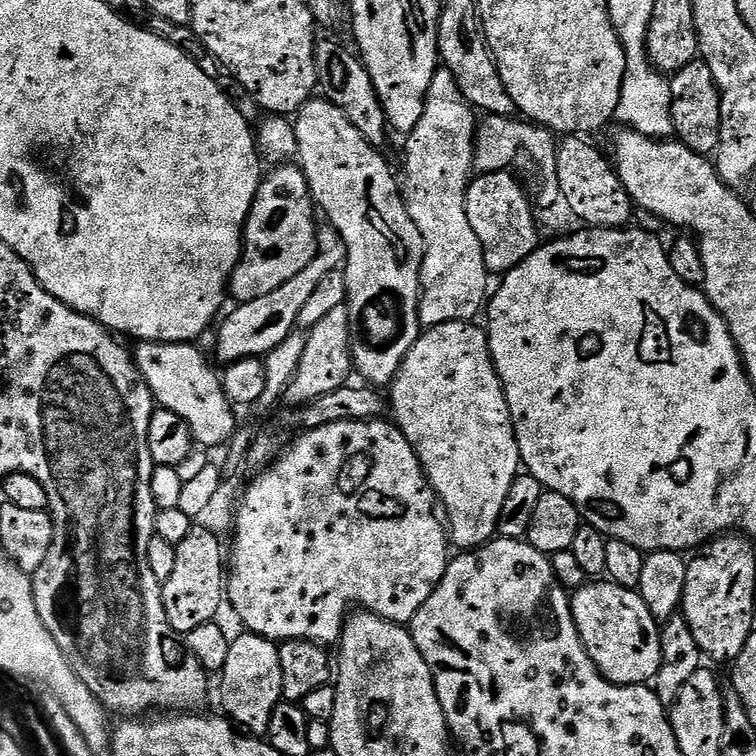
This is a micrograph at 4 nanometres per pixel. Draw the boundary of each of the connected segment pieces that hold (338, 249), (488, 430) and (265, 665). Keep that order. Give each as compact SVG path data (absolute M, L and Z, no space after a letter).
M331 230L321 231L316 256L305 268L294 274L294 278L278 286L278 290L270 290L270 294L262 294L262 298L254 298L245 304L236 304L233 312L219 321L220 328L215 329L214 355L221 360L221 365L227 366L236 360L245 360L251 356L267 357L268 353L274 351L286 337L293 335L297 327L298 314L306 304L306 298L314 294L318 282L322 282L322 278L326 278L328 272L337 271L343 263L344 244L339 236Z
M459 320L458 322L446 322L442 326L434 326L421 331L419 338L414 342L414 346L408 351L404 361L401 362L400 369L396 371L396 379L390 385L390 391L392 391L390 412L396 415L394 423L399 428L400 433L410 442L412 449L416 451L416 457L420 459L420 465L424 468L424 475L428 477L428 483L432 485L432 491L438 497L439 503L440 500L444 503L444 508L448 511L446 531L451 543L455 547L457 544L457 549L460 550L479 550L482 545L497 535L496 527L498 526L498 518L502 514L502 502L506 502L506 494L510 491L510 486L522 472L520 451L518 450L518 442L514 434L504 387L500 381L500 375L496 373L496 367L488 349L487 331L481 325L479 328L478 325L479 323L476 322Z
M243 635L232 640L230 654L226 654L226 666L219 673L220 704L224 707L223 715L233 725L239 726L253 737L264 738L268 734L270 714L274 714L274 706L282 703L280 650L277 641L268 640L264 636Z

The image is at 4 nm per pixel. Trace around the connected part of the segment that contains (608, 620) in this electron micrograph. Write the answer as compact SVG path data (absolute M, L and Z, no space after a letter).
M588 582L573 591L570 599L578 634L590 658L611 684L648 684L655 681L662 666L661 625L654 614L650 614L639 591L611 582Z

